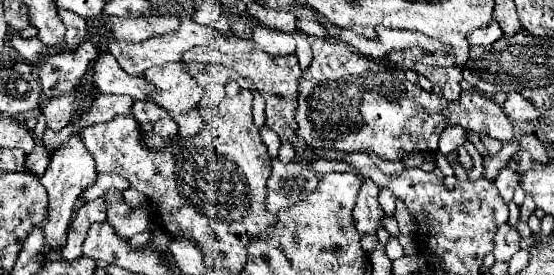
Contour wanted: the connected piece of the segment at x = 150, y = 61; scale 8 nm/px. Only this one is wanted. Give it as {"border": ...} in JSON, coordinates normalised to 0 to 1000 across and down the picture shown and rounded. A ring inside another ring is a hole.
{"border":[[[334,65],[334,80],[327,80],[323,109],[316,109],[312,124],[298,124],[298,131],[283,131],[283,138],[269,138],[262,153],[229,153],[229,145],[204,145],[193,160],[197,189],[211,211],[215,240],[233,269],[233,276],[258,276],[265,247],[283,240],[283,233],[298,233],[298,225],[327,225],[327,196],[352,175],[352,167],[366,167],[384,138],[384,109],[377,95],[363,95],[352,73]]]}

